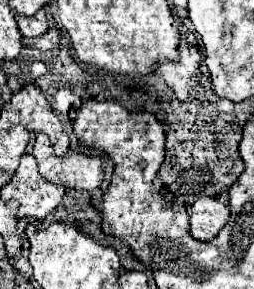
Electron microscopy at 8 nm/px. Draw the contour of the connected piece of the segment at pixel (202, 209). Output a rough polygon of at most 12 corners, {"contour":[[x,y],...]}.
{"contour":[[217,197],[191,205],[191,235],[211,241],[229,217]]}

